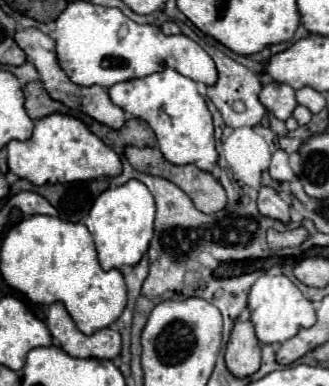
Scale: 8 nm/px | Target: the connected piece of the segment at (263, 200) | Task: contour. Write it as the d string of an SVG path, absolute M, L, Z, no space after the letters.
M263 186L263 188L259 190L257 206L259 206L261 214L265 214L267 218L279 220L279 222L283 222L283 224L289 224L289 220L291 220L291 206L289 206L287 202L283 202L273 188Z

